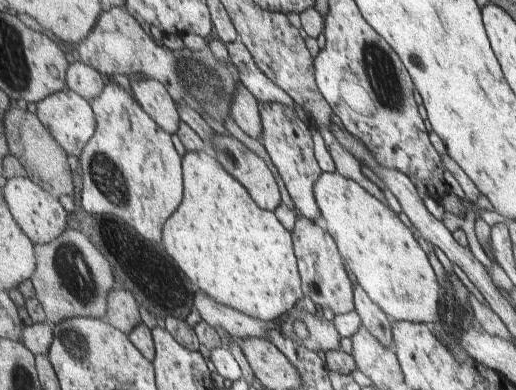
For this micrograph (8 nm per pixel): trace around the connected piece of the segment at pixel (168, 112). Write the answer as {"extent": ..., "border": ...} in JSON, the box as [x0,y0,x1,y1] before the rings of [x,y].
{"extent":[129,77,181,134],"border":[[[139,77],[129,78],[131,90],[136,100],[145,108],[166,132],[177,134],[181,123],[178,102],[164,86],[156,79],[139,80]]]}

